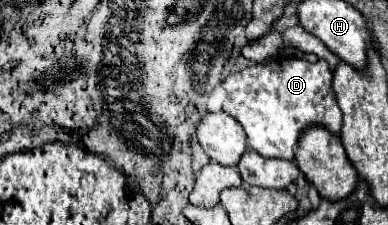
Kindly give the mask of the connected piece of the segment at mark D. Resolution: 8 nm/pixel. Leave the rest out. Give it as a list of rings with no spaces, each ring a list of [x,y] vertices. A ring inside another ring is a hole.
[[[279,56],[227,76],[223,80],[227,92],[223,110],[241,122],[247,134],[247,148],[265,158],[293,160],[299,136],[307,126],[323,124],[337,136],[341,132],[341,110],[331,90],[331,78],[333,74],[327,60],[311,64],[293,56]]]

